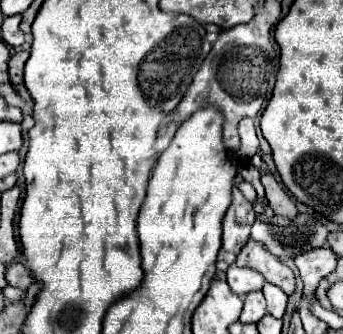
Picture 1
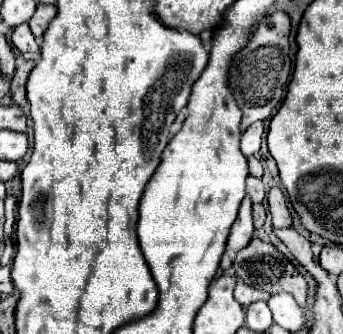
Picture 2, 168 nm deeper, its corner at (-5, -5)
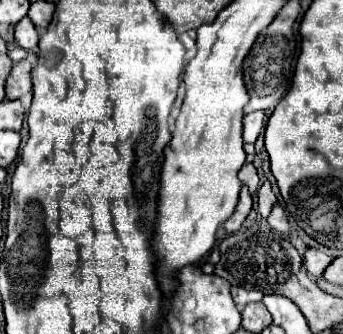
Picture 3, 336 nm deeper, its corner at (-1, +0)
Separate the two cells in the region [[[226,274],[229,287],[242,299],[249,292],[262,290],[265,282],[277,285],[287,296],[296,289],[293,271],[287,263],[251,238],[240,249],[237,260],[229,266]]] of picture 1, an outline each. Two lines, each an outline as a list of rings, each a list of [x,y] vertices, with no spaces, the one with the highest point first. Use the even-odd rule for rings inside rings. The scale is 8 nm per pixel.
[[[254,239],[247,240],[247,244],[240,249],[234,264],[237,267],[248,267],[261,273],[266,282],[277,285],[287,296],[296,289],[293,271],[287,263],[279,260],[261,242]]]
[[[235,264],[229,266],[226,274],[229,287],[242,299],[249,292],[262,290],[263,284],[266,282],[261,273],[256,270],[248,267],[237,267]]]

